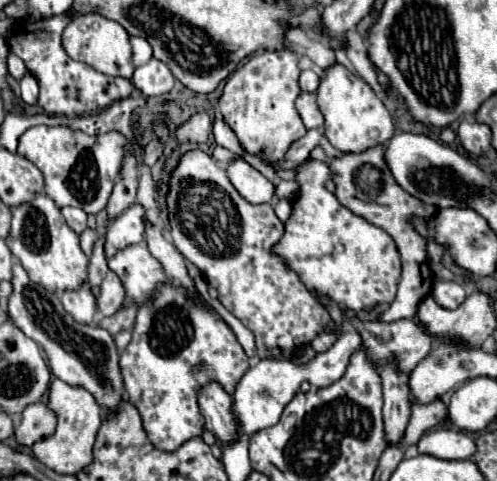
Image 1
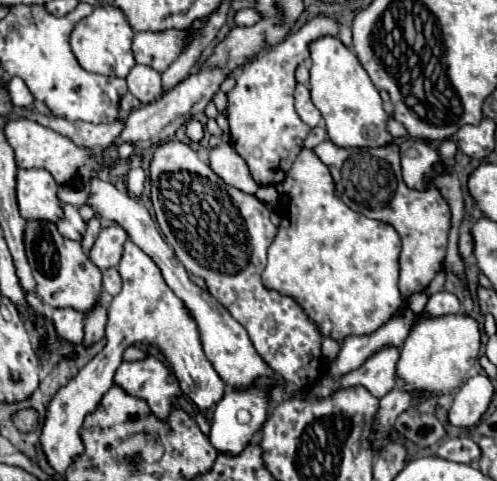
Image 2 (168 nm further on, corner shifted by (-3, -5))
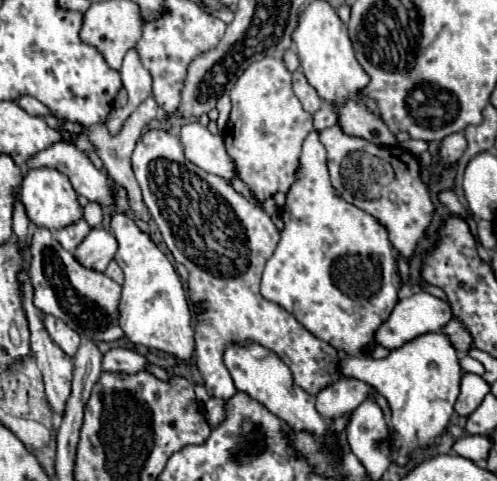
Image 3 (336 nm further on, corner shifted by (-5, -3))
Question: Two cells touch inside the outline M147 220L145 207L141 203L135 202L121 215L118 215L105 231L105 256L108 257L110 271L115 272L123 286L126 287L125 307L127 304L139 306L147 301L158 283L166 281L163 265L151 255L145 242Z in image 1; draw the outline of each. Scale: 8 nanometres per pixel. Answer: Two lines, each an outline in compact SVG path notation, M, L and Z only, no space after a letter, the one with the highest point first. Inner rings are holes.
M135 202L125 209L105 231L105 256L111 258L125 247L144 242L147 220L145 207L141 203Z
M145 241L125 247L108 258L108 267L126 287L125 307L147 301L158 283L166 281L163 265L151 255Z

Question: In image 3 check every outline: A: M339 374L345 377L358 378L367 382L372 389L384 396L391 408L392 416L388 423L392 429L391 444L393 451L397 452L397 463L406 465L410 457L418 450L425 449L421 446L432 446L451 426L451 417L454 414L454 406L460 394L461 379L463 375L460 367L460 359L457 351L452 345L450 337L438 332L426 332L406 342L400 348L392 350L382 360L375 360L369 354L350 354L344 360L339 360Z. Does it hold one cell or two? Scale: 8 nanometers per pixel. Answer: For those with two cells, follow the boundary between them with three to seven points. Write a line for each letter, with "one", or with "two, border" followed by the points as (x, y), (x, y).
A: one

